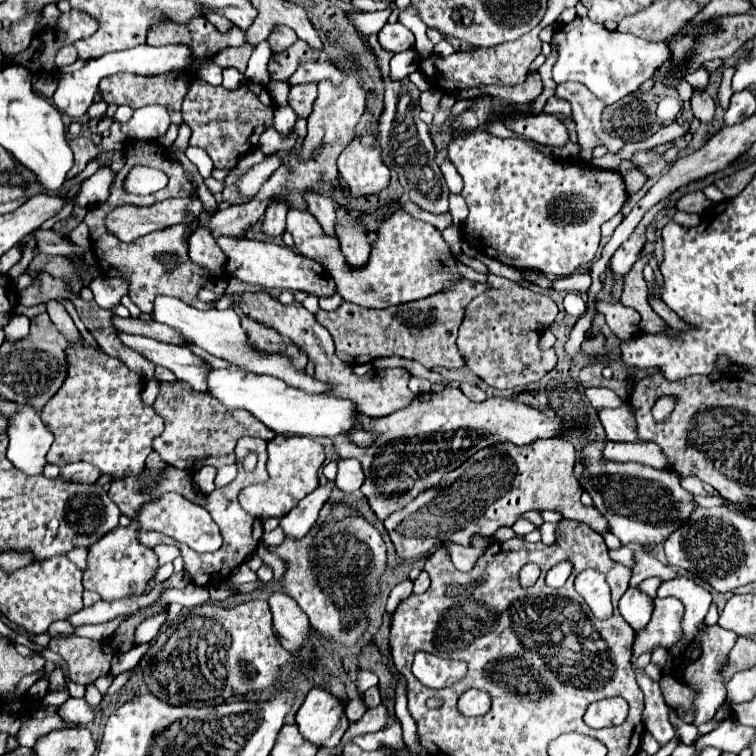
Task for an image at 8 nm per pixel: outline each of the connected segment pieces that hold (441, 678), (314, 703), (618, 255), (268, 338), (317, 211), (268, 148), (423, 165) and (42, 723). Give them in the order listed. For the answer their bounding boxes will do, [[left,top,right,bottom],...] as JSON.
[[413,653,467,687],[295,689,349,747],[611,199,667,275],[241,317,299,357],[305,193,337,237],[259,127,296,154],[375,67,449,215],[17,714,75,748]]

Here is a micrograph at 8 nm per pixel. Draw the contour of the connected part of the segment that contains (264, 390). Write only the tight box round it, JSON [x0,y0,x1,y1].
[207,367,375,447]

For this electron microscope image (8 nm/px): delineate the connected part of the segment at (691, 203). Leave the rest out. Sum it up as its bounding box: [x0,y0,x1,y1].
[675,191,711,213]

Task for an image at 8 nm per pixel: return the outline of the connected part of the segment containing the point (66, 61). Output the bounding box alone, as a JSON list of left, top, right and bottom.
[55,45,77,67]

